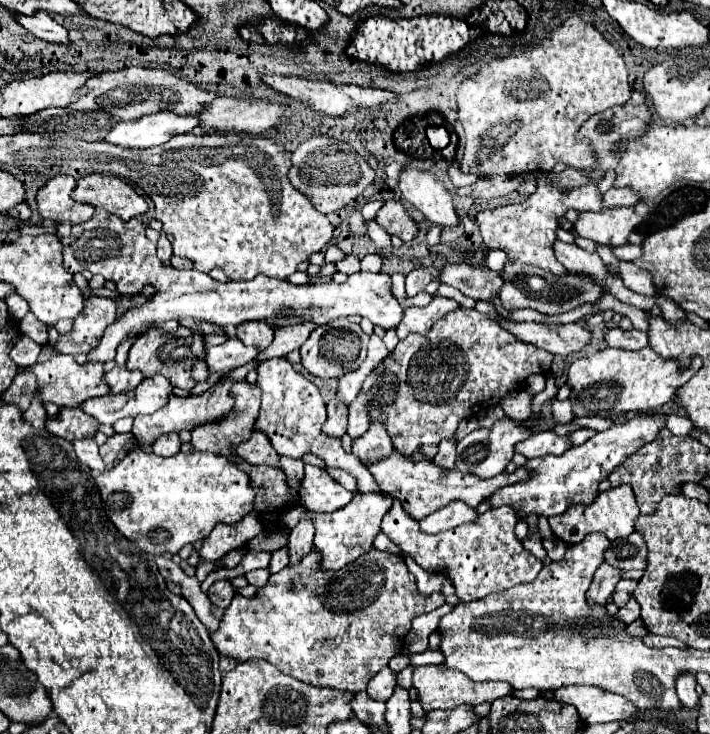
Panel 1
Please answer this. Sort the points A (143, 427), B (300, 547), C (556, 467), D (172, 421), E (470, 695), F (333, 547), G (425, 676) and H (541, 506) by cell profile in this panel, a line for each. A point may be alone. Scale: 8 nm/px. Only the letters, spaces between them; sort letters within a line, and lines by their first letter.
A D
B
C H
E G
F

